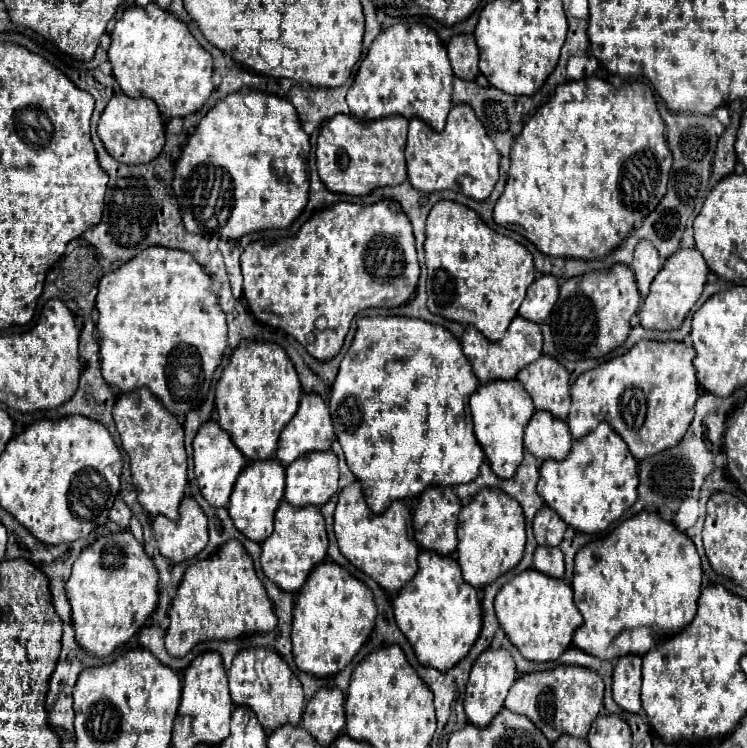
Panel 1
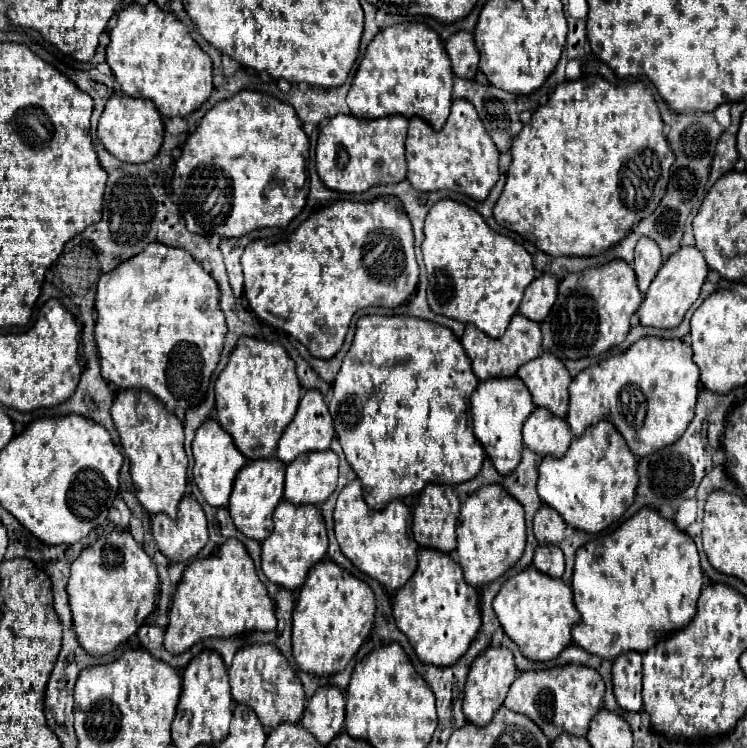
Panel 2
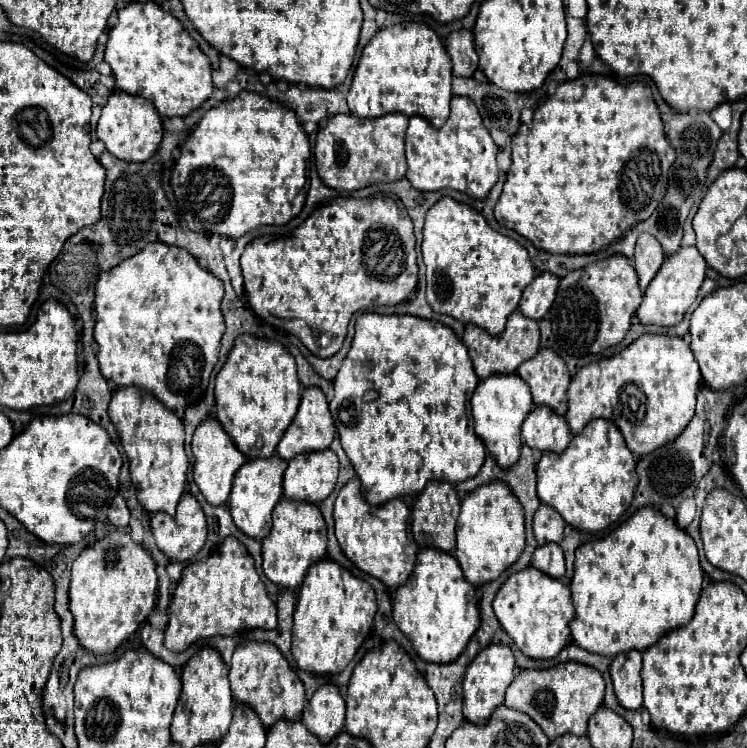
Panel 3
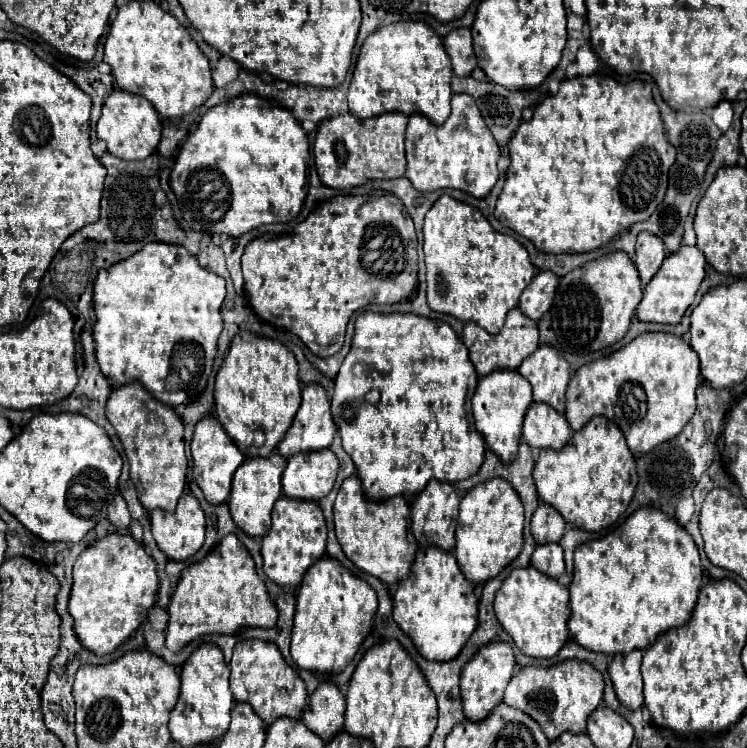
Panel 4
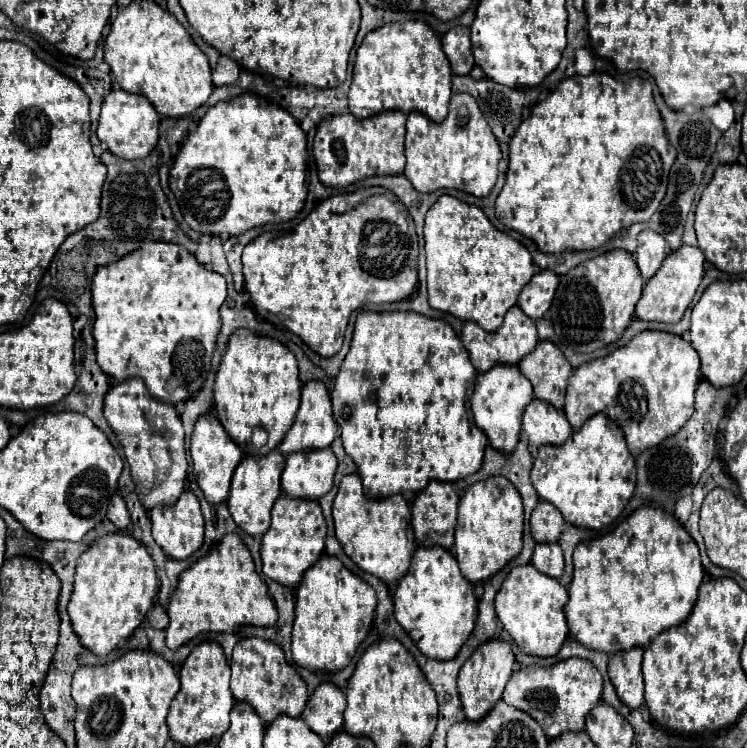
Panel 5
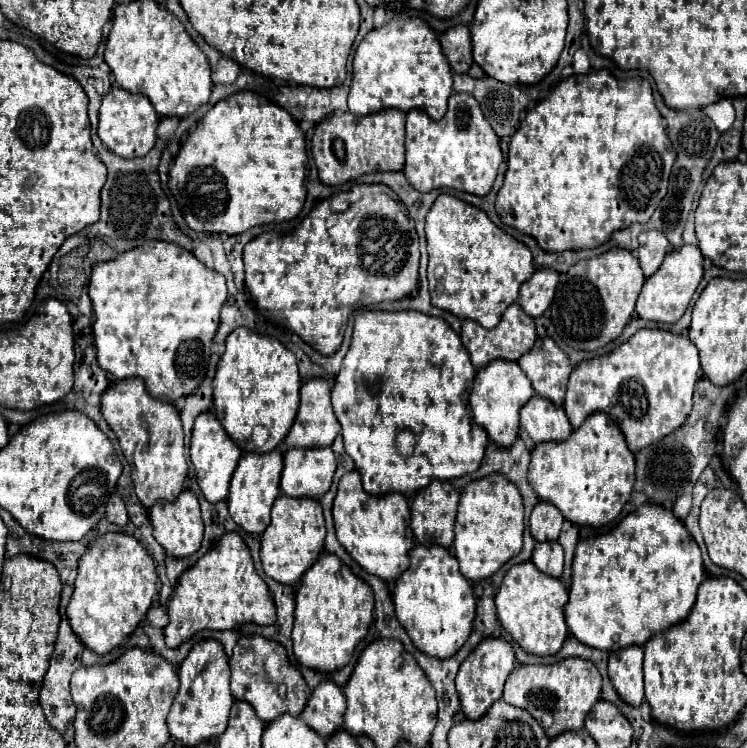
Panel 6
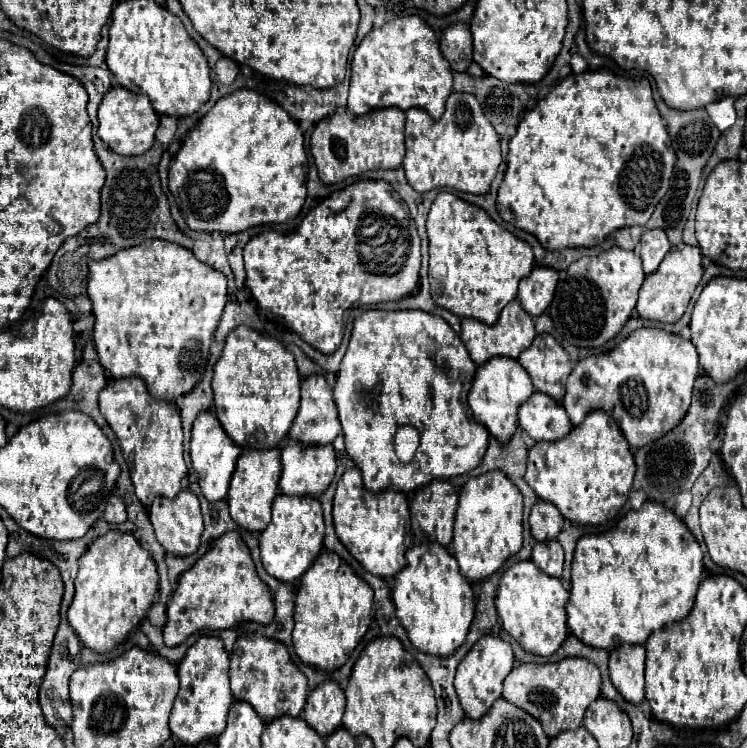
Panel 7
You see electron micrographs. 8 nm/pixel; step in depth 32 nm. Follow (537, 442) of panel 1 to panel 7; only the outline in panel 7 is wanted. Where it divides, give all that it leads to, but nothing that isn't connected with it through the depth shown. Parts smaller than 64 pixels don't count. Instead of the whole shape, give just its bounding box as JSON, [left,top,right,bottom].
[518,392,572,442]

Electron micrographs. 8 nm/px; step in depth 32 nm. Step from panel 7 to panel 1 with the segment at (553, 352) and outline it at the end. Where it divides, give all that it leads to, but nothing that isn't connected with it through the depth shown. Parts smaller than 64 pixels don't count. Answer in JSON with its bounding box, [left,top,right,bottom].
[516,356,570,420]

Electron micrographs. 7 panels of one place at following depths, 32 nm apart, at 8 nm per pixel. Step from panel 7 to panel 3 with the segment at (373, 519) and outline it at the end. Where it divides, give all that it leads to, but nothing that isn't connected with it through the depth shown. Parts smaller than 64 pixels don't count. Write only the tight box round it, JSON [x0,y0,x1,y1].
[334,478,418,588]

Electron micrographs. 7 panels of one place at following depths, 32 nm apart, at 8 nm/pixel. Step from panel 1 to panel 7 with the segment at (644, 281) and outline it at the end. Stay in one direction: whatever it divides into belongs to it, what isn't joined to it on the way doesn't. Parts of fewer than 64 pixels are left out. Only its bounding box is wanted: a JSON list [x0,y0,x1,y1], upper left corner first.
[640,230,670,274]

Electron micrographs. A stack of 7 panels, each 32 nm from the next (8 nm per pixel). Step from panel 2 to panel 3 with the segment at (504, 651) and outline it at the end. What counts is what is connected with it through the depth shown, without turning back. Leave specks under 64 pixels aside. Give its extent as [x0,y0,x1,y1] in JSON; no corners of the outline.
[464,644,516,724]

